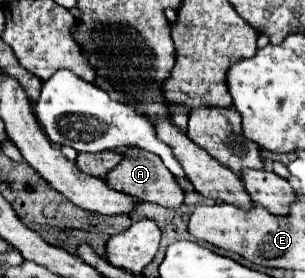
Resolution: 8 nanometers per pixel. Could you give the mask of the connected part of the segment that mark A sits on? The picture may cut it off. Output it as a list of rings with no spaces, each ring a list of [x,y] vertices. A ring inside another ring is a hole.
[[[129,148],[123,154],[125,154],[125,158],[121,160],[121,164],[117,164],[115,170],[111,170],[107,180],[105,180],[113,190],[119,190],[119,192],[125,192],[125,194],[129,194],[129,196],[133,196],[137,200],[153,202],[153,204],[173,208],[173,210],[177,210],[183,204],[185,192],[177,184],[175,176],[163,166],[159,156],[155,156],[155,154],[147,152],[147,150],[137,150],[137,148]]]

